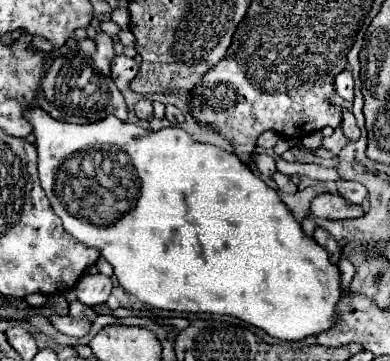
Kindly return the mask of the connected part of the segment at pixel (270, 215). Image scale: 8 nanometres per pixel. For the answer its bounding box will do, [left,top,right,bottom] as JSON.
[22,105,344,341]

